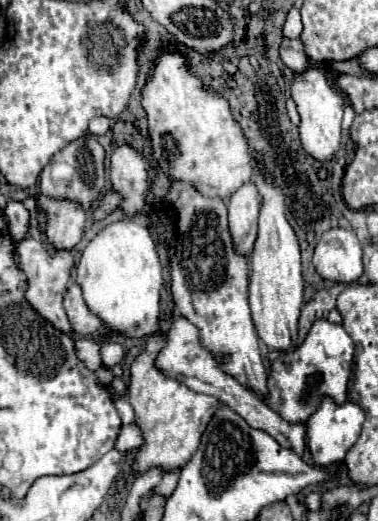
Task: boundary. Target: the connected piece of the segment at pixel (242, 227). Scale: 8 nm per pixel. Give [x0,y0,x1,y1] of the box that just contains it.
[227,182,259,256]

